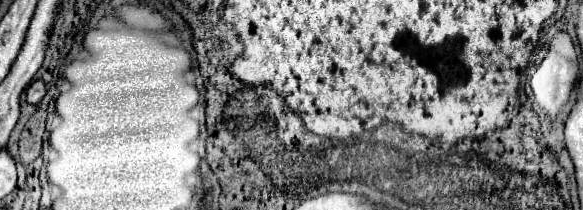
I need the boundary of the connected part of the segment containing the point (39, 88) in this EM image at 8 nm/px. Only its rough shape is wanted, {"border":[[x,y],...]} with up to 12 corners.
{"border":[[42,79],[32,81],[26,89],[26,101],[36,105],[48,87]]}

